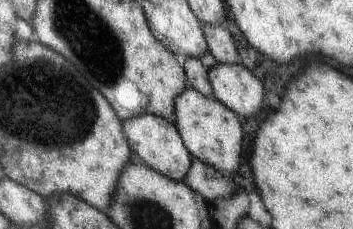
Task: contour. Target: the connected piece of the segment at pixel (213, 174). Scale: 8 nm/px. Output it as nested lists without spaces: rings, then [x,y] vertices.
[[[192,157],[191,168],[184,181],[211,204],[216,199],[232,197],[232,193],[238,188],[231,176],[224,175],[218,169],[195,157]]]

